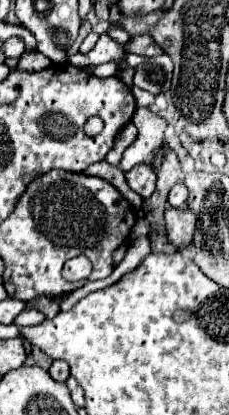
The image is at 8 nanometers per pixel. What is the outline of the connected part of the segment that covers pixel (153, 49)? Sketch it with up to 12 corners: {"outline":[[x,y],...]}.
{"outline":[[148,34],[132,36],[130,54],[158,56],[160,46]]}

